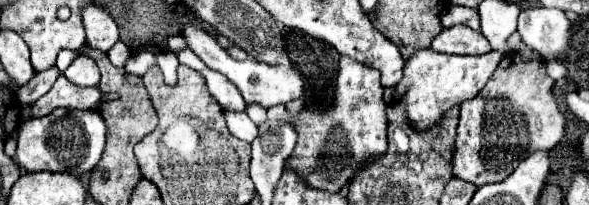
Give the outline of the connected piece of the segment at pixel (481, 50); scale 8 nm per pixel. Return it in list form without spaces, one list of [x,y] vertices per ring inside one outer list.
[[[455,26],[455,28],[445,28],[431,44],[433,50],[437,52],[447,52],[447,54],[467,54],[467,56],[481,56],[491,52],[491,46],[487,38],[471,30],[467,26]]]

